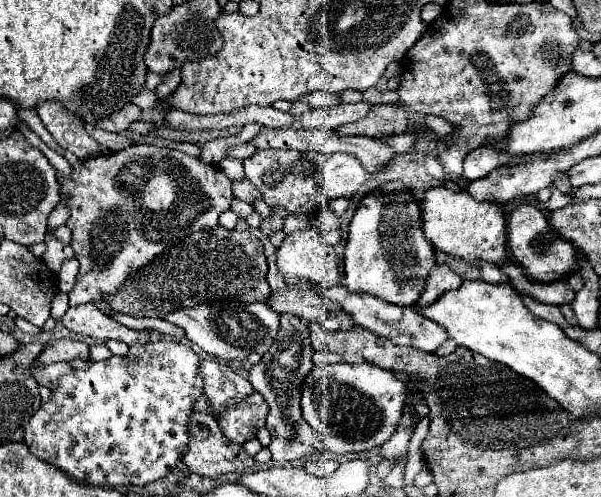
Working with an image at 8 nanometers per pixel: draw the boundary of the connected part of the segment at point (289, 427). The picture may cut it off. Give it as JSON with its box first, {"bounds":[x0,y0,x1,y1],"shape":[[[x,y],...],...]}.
{"bounds":[248,315,320,463],"shape":[[[280,315],[280,329],[276,333],[276,339],[268,353],[262,355],[262,361],[258,365],[252,365],[248,371],[248,381],[258,391],[264,401],[268,403],[268,419],[266,427],[270,431],[270,453],[272,461],[278,463],[288,463],[294,459],[304,459],[310,457],[312,453],[320,451],[316,443],[316,433],[304,423],[300,415],[300,387],[304,377],[312,369],[312,343],[310,343],[310,329],[308,321],[298,317],[298,315]]]}

